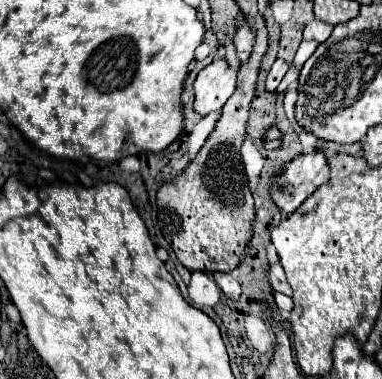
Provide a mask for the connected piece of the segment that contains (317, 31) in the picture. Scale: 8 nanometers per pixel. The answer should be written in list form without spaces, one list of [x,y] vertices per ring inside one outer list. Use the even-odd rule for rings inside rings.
[[[313,20],[313,22],[309,22],[309,24],[305,26],[303,36],[305,36],[305,38],[319,40],[319,42],[325,42],[325,40],[329,38],[331,30],[333,30],[331,24],[327,24],[327,22],[319,22],[319,20]]]

